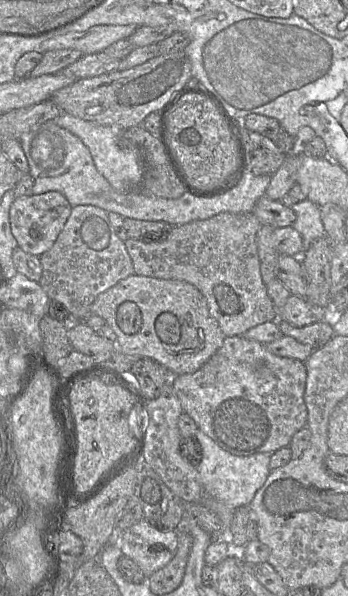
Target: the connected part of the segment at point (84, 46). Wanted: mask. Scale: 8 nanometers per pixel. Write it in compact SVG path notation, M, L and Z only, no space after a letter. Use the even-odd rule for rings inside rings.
M98 25L82 32L72 32L45 41L40 48L43 53L50 50L75 49L83 56L105 51L115 42L130 37L137 25Z

